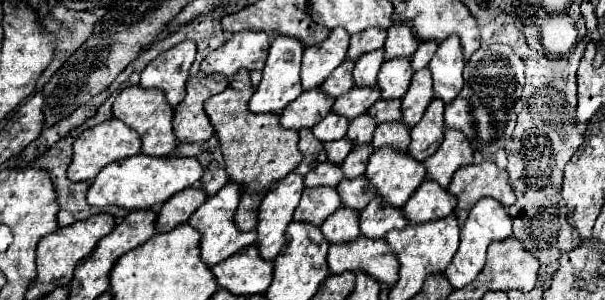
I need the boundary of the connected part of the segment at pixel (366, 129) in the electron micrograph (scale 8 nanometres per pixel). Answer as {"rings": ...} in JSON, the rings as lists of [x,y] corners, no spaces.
{"rings":[[[361,115],[357,117],[357,121],[351,121],[347,137],[355,143],[355,145],[363,145],[363,143],[371,143],[373,131],[375,131],[377,123],[373,123],[373,119],[369,115]]]}

